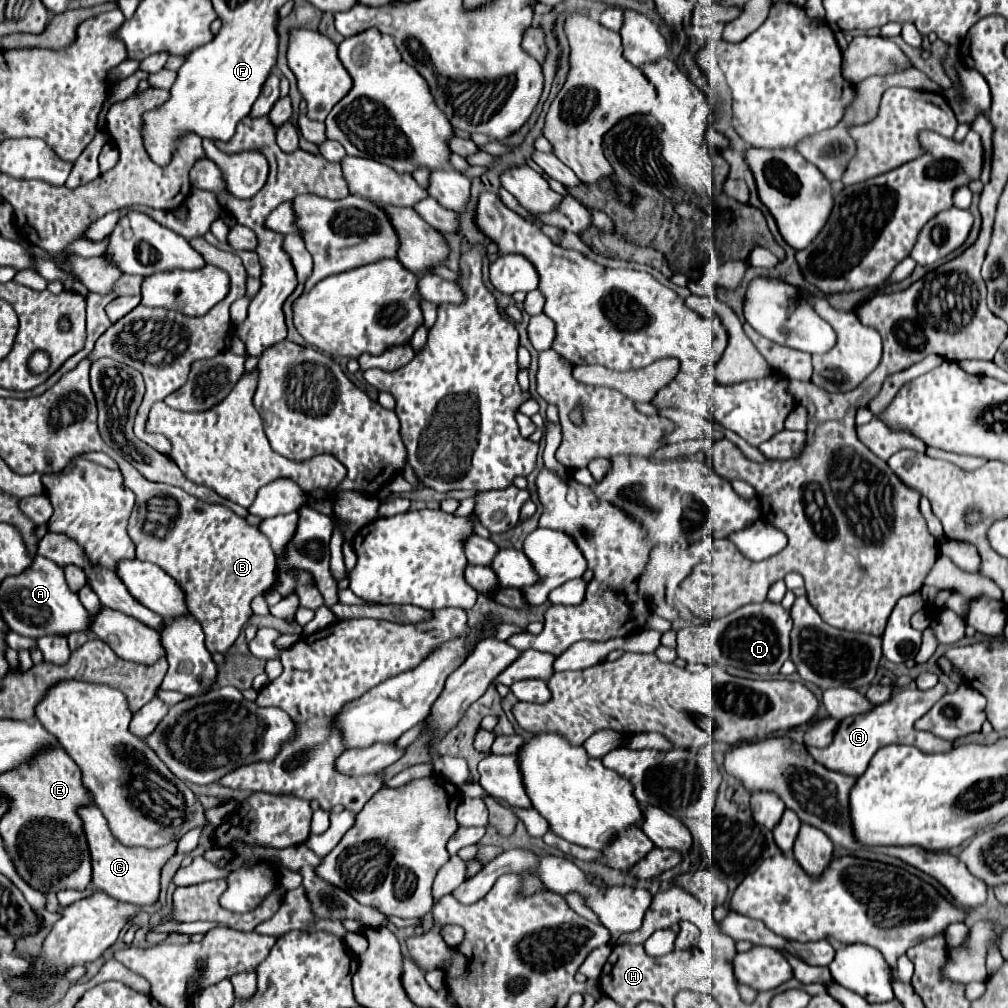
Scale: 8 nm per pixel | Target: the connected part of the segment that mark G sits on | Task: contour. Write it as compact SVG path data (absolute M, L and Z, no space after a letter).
M938 683L936 687L928 689L928 691L920 691L920 689L902 689L900 693L894 693L886 703L882 703L880 707L876 707L874 711L866 713L866 715L856 715L856 717L846 717L840 721L834 741L830 747L826 749L808 749L810 755L822 763L828 769L834 771L842 771L846 775L862 775L872 759L872 755L886 745L892 743L904 743L904 745L914 745L926 753L944 753L948 749L952 749L950 741L938 739L936 735L928 733L928 731L916 731L914 723L916 719L920 719L922 715L926 715L926 711L930 711L930 707L942 697L946 695L946 687L942 683Z

